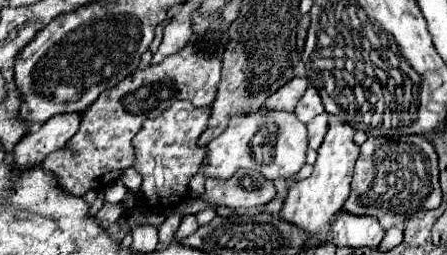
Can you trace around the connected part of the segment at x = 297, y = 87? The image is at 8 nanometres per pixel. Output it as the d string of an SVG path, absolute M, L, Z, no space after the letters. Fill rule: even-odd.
M293 78L289 80L285 86L281 86L275 94L271 94L265 102L265 106L275 108L275 110L287 110L293 112L295 104L301 100L305 88L309 86L307 78Z

